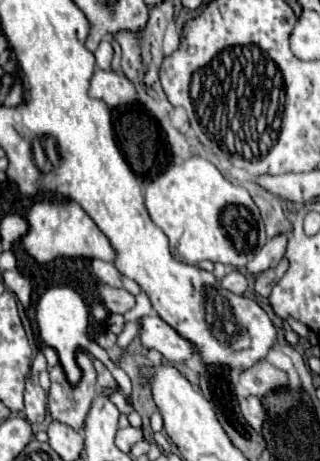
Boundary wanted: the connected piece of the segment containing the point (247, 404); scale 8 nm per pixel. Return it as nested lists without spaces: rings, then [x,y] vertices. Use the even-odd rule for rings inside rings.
[[[246,397],[240,401],[240,409],[242,409],[242,415],[244,419],[248,421],[248,425],[260,433],[262,429],[262,423],[264,423],[264,405],[258,397]]]

